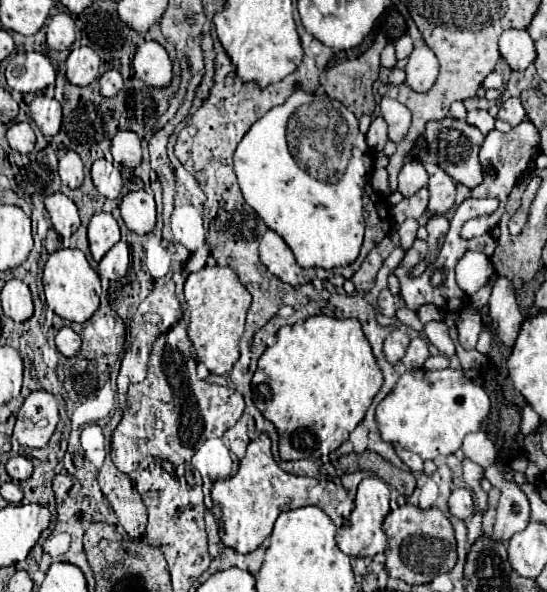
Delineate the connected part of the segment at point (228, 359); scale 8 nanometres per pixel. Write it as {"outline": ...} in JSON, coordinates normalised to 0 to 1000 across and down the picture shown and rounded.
{"outline":[[[373,451],[358,461],[347,461],[336,478],[336,498],[344,508],[347,546],[344,569],[358,590],[366,613],[380,620],[384,630],[413,633],[424,627],[428,613],[439,603],[435,579],[446,563],[446,539],[457,519],[457,495],[435,475],[435,465],[420,451]]]}

